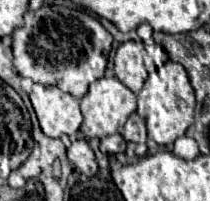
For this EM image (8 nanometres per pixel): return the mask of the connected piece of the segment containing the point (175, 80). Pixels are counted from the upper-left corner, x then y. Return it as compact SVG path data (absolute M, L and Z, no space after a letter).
M143 23L138 28L138 41L144 44L144 68L148 72L142 92L138 94L138 114L146 120L148 138L156 144L170 146L176 138L184 136L186 128L194 122L194 88L188 82L188 74L182 64L172 62L167 52L154 41L152 27Z

